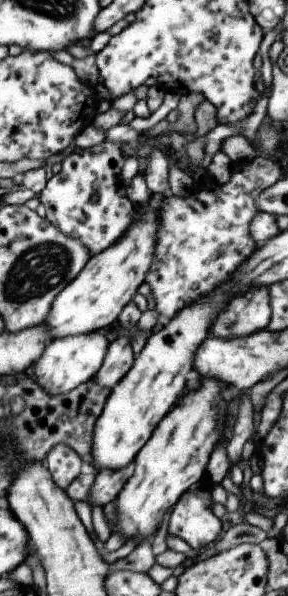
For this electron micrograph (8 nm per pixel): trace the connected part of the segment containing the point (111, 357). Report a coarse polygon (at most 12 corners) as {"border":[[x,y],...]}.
{"border":[[130,337],[111,342],[95,384],[113,389],[132,368]]}

